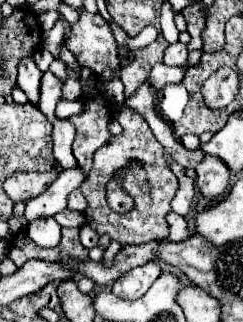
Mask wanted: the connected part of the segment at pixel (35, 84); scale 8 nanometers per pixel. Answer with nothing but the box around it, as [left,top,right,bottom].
[16,58,42,104]

